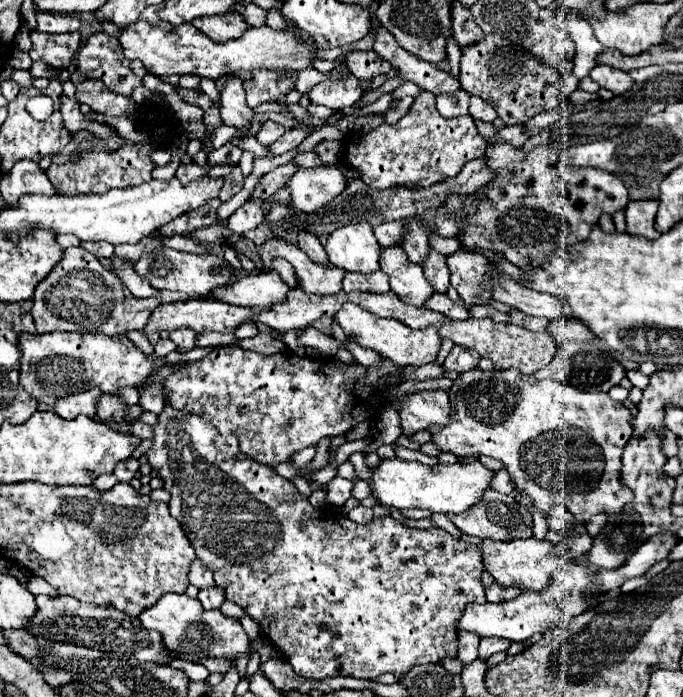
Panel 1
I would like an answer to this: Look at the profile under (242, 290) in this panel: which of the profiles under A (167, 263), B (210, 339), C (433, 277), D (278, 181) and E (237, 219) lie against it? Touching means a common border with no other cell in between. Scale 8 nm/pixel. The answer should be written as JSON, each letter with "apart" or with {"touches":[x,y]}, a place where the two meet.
{"A":{"touches":[218,286]},"B":"apart","C":"apart","D":"apart","E":"apart"}

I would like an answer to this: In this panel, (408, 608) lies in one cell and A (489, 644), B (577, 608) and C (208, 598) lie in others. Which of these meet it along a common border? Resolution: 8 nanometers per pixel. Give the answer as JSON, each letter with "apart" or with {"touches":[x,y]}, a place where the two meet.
{"A":"apart","B":{"touches":[463,610]},"C":{"touches":[223,590]}}

